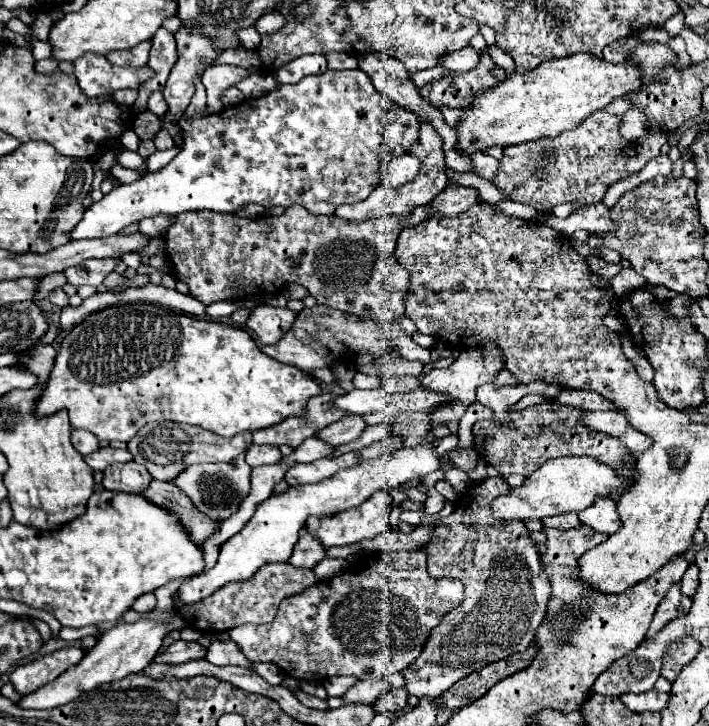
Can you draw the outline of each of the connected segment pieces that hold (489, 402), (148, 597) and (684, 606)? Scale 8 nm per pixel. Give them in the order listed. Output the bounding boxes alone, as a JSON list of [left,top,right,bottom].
[[477,382,565,425],[133,594,155,612],[647,584,691,638]]

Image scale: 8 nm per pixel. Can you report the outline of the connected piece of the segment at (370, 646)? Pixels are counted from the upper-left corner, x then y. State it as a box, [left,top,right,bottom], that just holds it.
[227,548,465,680]

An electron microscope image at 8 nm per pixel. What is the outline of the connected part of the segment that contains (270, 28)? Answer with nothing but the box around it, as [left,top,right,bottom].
[255,14,285,36]

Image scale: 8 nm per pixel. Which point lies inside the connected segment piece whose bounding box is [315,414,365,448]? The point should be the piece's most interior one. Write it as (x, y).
(349, 428)

